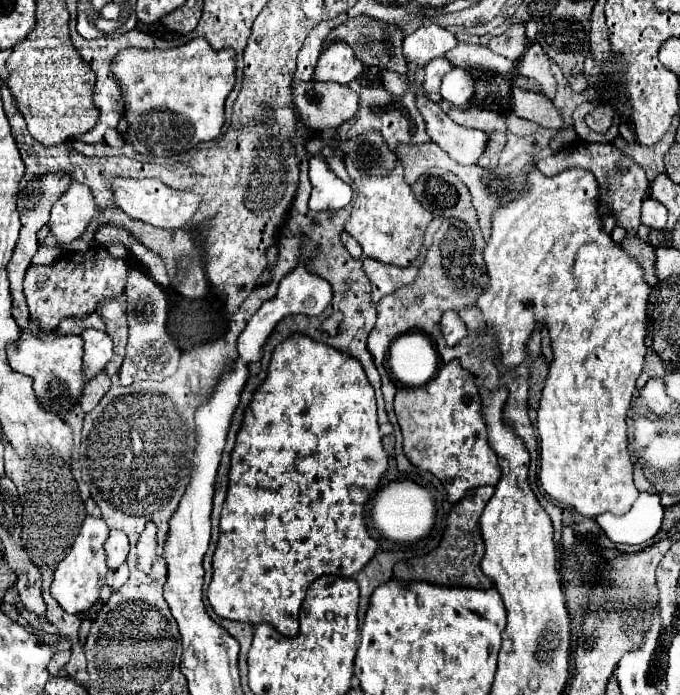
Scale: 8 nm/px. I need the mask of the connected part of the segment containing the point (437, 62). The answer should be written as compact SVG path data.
M437 57L437 59L429 61L429 63L425 65L423 89L425 89L427 93L431 93L431 95L437 95L443 75L445 75L447 71L451 71L451 69L453 69L453 65L451 65L447 59L443 59L443 57Z

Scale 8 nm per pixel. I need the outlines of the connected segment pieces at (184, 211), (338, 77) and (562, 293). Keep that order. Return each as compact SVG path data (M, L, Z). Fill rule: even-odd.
M113 179L113 193L117 199L117 205L133 219L139 219L143 223L161 227L161 229L179 229L183 227L191 215L197 211L197 205L201 203L195 193L191 191L173 191L159 179Z
M331 43L319 57L315 67L317 81L335 81L347 85L363 73L363 63L353 55L353 49L347 43Z
M533 167L527 173L525 189L513 201L493 211L493 231L483 249L489 283L477 297L477 309L485 321L483 333L493 335L497 341L497 369L501 375L525 361L527 339L539 325L545 325L551 333L553 363L537 409L541 447L539 481L545 493L559 505L569 505L583 517L597 517L605 511L621 515L639 497L639 489L633 485L633 463L627 451L625 415L635 391L635 379L643 369L647 299L651 293L641 265L603 231L597 205L599 183L591 171L569 167L547 177Z

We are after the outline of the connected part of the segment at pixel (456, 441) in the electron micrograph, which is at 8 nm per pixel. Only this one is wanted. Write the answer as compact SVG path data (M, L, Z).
M459 359L443 365L427 385L399 389L395 395L395 415L403 433L407 459L441 479L451 503L457 503L469 489L499 481L501 469L487 441L481 395L475 377L461 367Z

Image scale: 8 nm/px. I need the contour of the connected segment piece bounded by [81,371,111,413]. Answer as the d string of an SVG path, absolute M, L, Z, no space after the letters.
M101 371L95 379L89 381L89 385L85 385L83 395L81 395L81 407L85 413L93 411L97 407L97 403L105 397L105 393L111 387L111 379L105 375L105 371Z

